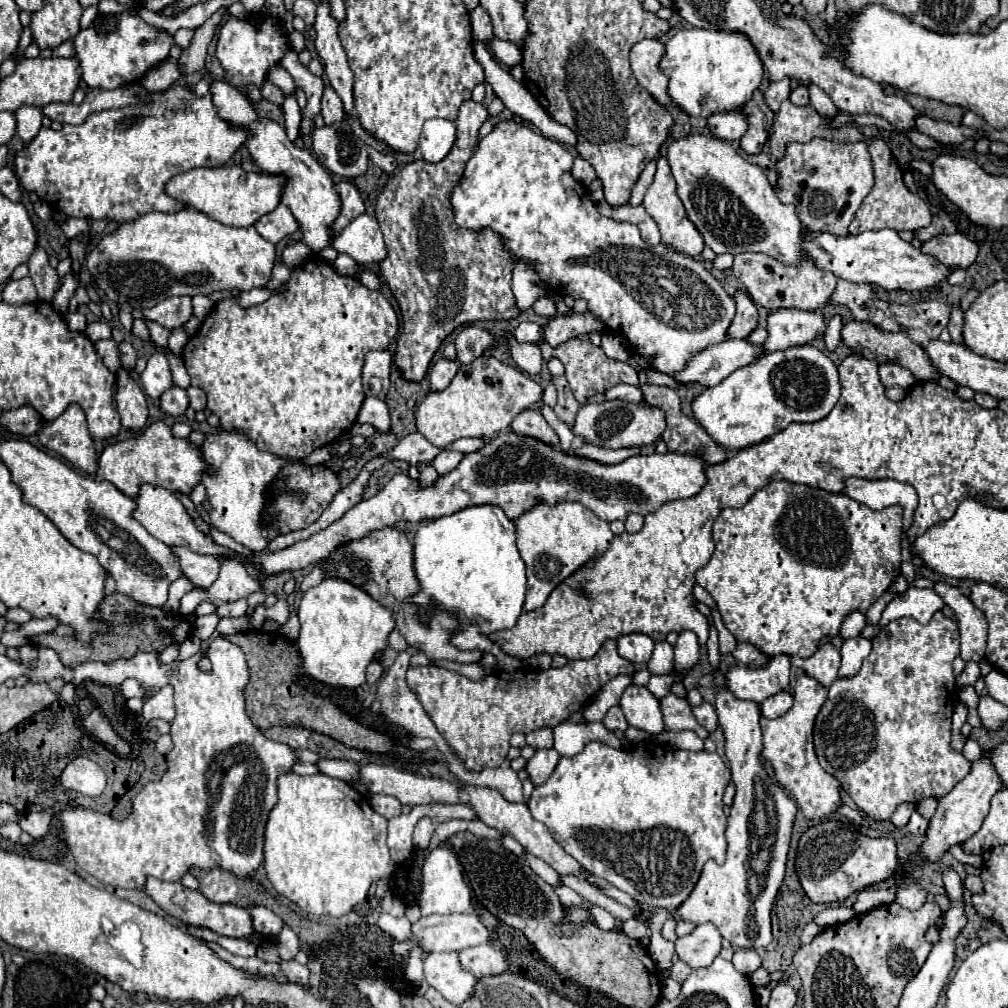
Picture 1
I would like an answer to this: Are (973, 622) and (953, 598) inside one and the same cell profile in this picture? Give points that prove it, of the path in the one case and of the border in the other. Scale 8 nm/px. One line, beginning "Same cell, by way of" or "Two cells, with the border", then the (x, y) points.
Same cell, by way of (965, 608)

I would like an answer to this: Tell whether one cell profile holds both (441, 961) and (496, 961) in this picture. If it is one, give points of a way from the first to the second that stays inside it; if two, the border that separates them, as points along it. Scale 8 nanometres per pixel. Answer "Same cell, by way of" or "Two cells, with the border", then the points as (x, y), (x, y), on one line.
Two cells, with the border (458, 953), (459, 962), (461, 963), (461, 966), (465, 968), (466, 971), (472, 972), (475, 976), (480, 977)

